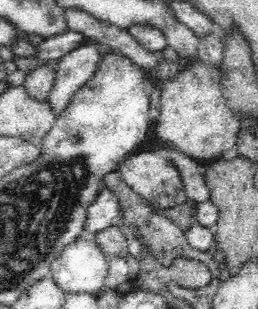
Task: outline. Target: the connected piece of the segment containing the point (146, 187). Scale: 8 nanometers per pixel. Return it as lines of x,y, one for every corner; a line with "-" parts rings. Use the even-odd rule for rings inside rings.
144,150
138,154
133,154
123,160
118,169
122,171
124,182
154,207
174,208
177,204
182,204
188,200
178,167
170,157
164,154
160,156
158,150

